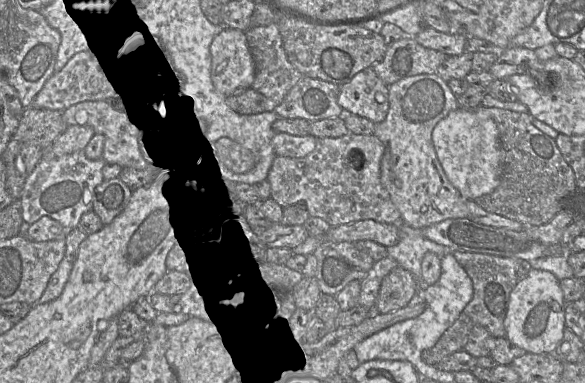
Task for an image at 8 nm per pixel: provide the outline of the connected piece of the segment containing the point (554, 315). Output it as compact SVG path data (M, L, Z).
M532 268L510 293L504 327L505 337L525 352L554 353L565 328L565 301L560 281L548 271Z

